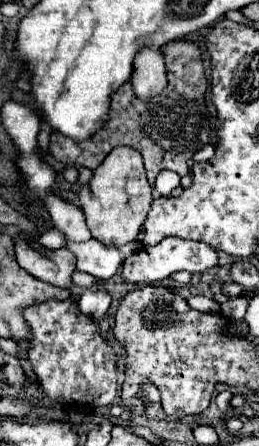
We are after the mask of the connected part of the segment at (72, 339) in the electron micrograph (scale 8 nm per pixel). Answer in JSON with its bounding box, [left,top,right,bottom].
[25,296,117,408]

